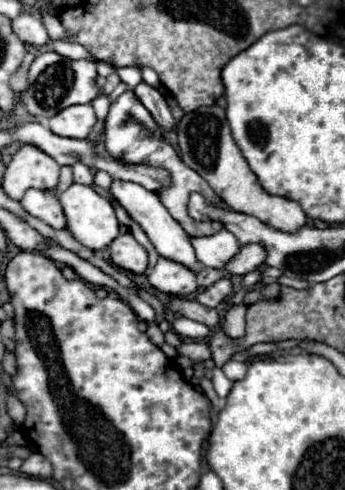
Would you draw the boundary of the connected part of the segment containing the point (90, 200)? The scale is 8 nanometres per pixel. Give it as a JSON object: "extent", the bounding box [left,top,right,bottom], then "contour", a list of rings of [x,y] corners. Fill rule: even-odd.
{"extent":[59,183,119,251],"contour":[[[73,183],[65,193],[59,195],[59,201],[61,201],[65,217],[67,217],[67,229],[87,249],[91,249],[91,251],[105,249],[119,235],[119,223],[117,223],[113,205],[105,197],[101,197],[93,187]]]}

